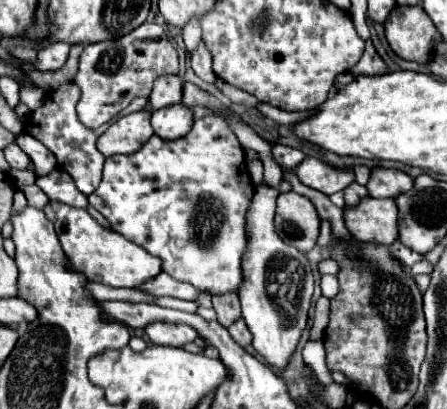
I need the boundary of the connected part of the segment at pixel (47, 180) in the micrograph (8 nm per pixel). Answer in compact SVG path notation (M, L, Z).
M56 168L50 174L38 178L36 182L50 200L58 200L62 204L70 204L70 206L78 206L78 208L88 208L88 198L82 192L78 192L74 180L64 170Z

